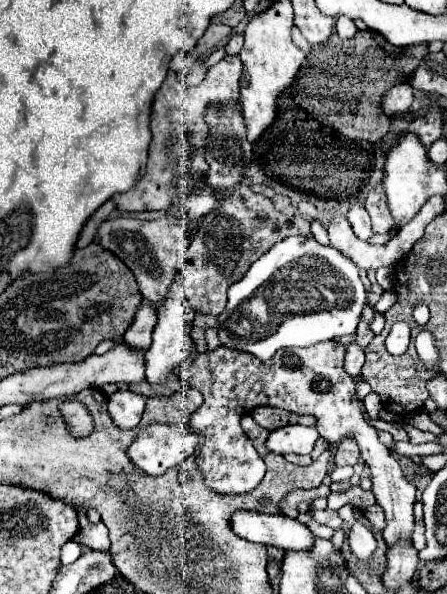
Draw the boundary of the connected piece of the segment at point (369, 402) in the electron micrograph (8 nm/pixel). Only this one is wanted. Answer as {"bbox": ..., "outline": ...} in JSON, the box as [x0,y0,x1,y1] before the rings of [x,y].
{"bbox":[364,392,382,418],"outline":[[[370,392],[364,399],[364,405],[369,415],[373,418],[377,418],[379,411],[382,409],[382,402],[375,392]]]}

